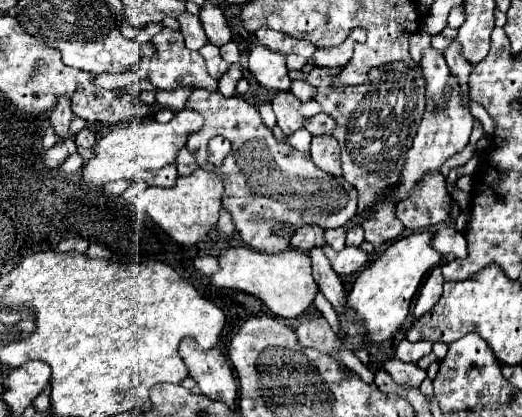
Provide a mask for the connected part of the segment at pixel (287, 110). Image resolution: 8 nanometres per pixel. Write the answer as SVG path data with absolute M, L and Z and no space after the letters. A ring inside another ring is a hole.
M292 93L274 95L272 107L274 107L276 119L278 119L278 127L284 131L284 135L290 135L296 129L304 127L304 117L298 113L300 101Z

